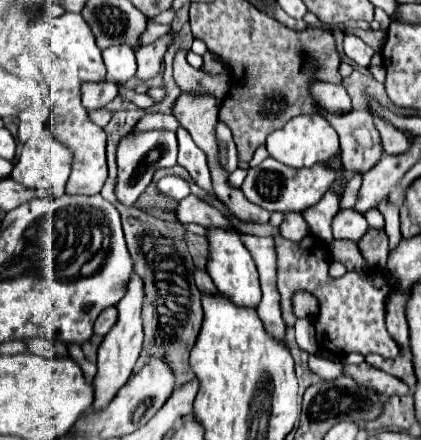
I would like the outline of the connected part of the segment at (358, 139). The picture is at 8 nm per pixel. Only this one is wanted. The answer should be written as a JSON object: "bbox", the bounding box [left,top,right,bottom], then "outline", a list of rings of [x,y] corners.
{"bbox":[319,108,383,174],"outline":[[[319,108],[319,114],[337,130],[341,138],[341,160],[347,170],[363,174],[379,162],[383,148],[371,112],[351,110],[339,114]]]}

